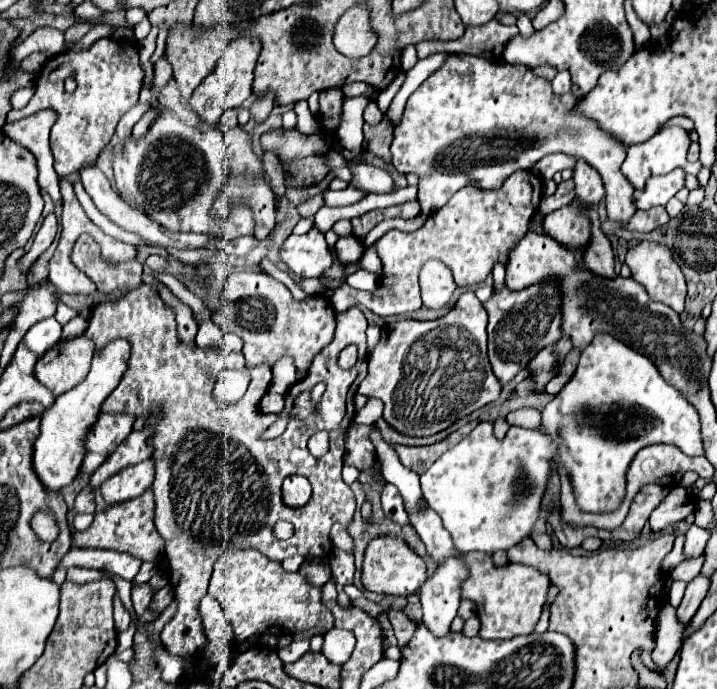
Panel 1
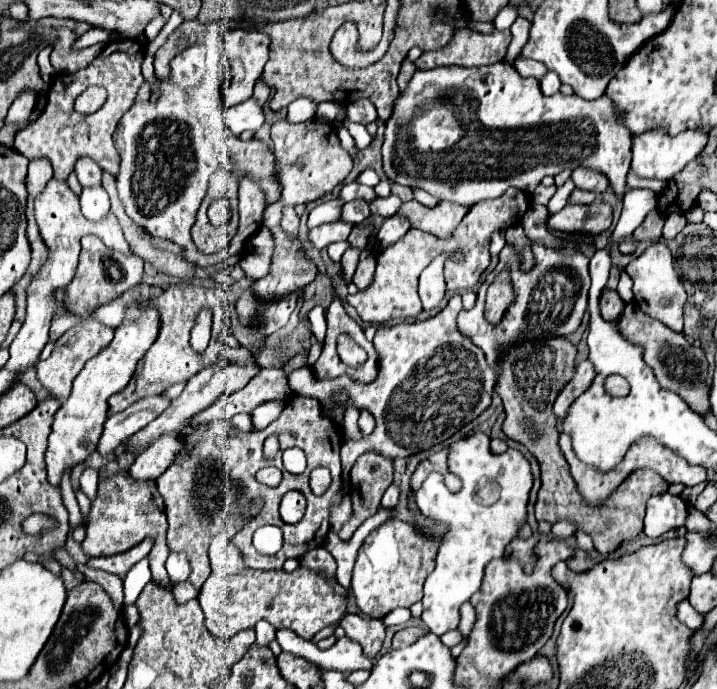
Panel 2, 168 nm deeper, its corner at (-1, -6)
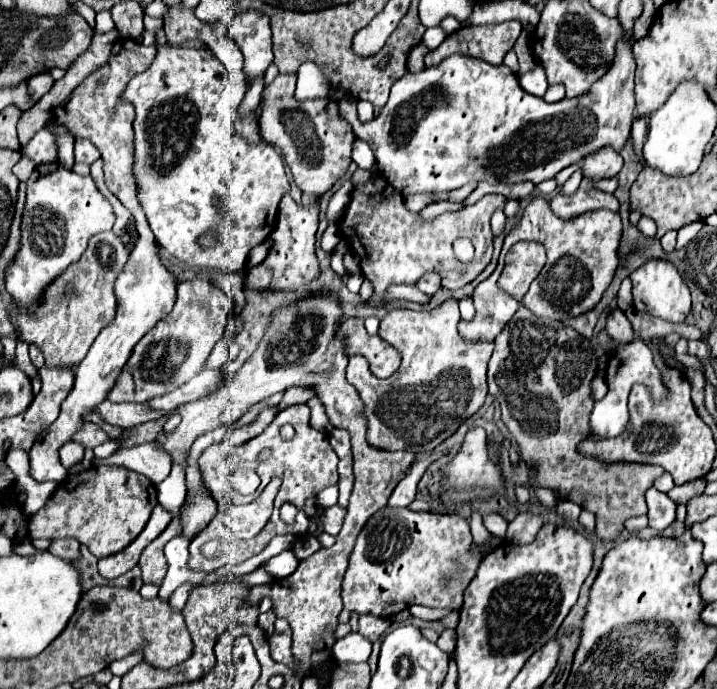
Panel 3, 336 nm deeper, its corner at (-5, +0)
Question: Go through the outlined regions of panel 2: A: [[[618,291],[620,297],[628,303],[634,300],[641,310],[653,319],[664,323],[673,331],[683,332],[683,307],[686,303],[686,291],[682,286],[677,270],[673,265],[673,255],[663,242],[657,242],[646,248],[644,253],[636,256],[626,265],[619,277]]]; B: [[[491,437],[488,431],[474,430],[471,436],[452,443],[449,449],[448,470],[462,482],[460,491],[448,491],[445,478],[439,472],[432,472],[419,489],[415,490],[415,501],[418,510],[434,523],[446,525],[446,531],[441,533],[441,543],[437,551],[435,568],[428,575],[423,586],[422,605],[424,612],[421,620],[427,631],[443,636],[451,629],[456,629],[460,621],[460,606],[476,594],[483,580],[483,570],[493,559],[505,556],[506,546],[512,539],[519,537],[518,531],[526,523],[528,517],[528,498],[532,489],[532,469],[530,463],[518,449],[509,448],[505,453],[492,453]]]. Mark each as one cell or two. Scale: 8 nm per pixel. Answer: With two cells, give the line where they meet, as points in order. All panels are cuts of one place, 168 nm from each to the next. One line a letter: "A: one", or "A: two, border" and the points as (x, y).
A: two, border (625, 270), (632, 281), (633, 299)
B: one

